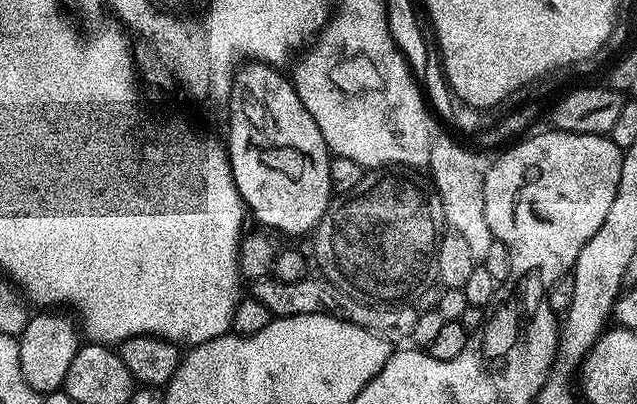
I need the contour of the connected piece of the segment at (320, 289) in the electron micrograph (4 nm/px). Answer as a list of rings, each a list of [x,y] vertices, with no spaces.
[[[269,277],[255,280],[251,287],[251,294],[258,301],[262,301],[266,309],[270,309],[273,317],[285,319],[295,315],[336,315],[348,323],[358,325],[367,331],[373,331],[376,335],[383,337],[389,345],[403,344],[400,343],[403,339],[411,340],[414,324],[418,322],[420,316],[420,311],[417,308],[408,307],[412,305],[407,302],[381,305],[350,297],[350,293],[338,289],[329,279],[323,277],[309,277],[302,281],[282,281]]]

